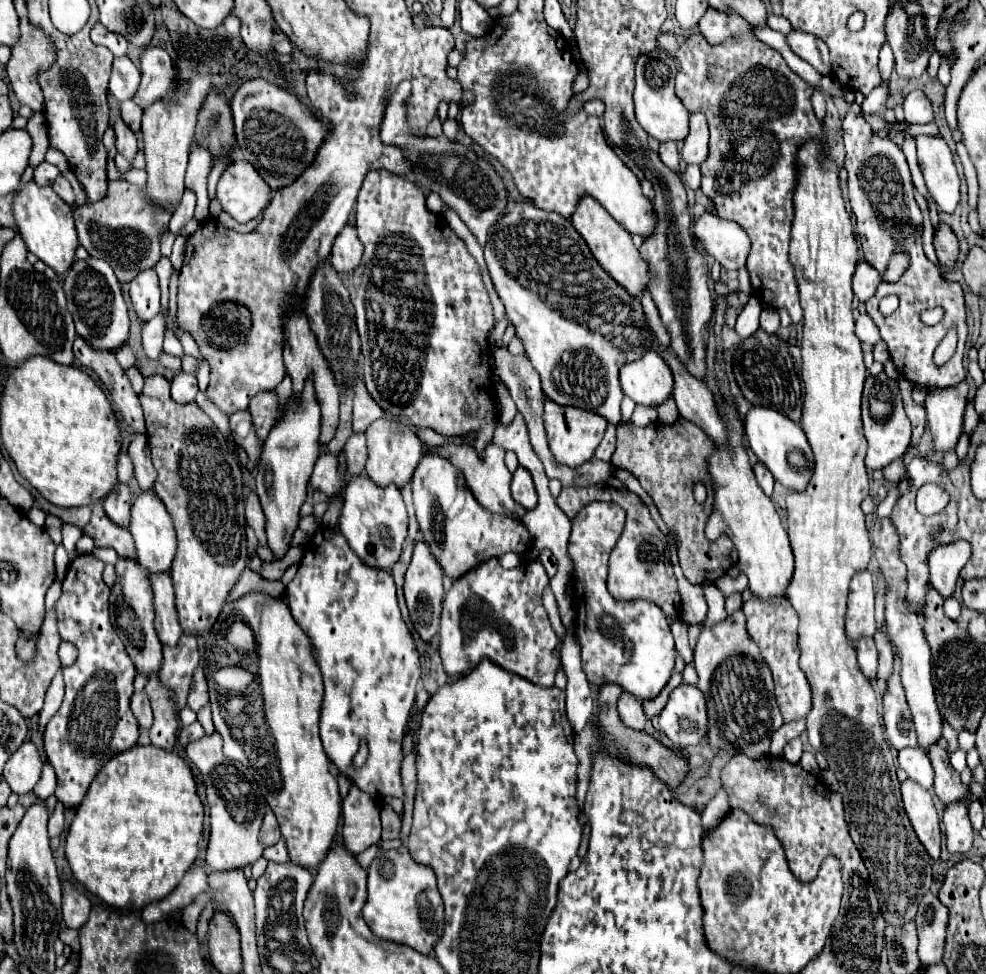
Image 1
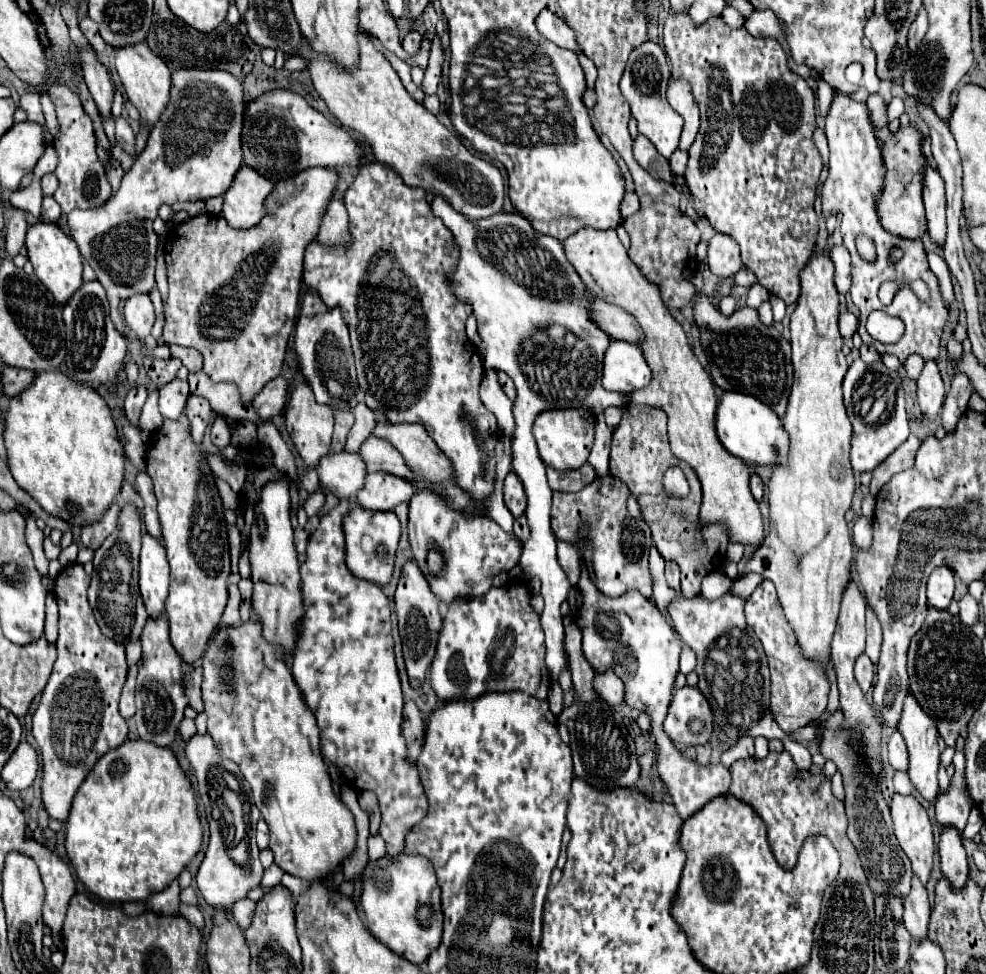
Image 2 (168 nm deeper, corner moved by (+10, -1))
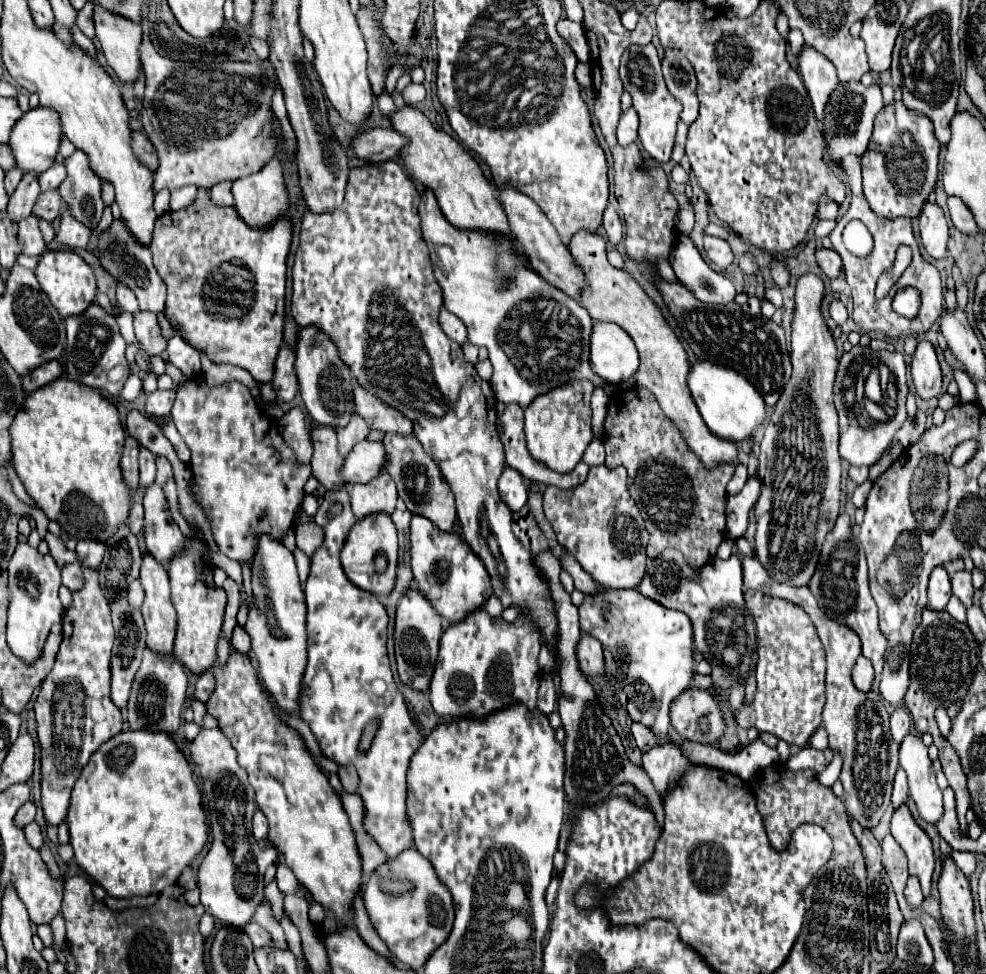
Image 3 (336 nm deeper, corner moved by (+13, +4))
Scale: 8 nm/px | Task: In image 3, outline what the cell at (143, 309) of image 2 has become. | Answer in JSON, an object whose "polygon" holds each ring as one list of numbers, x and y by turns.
{"polygon":[[137,310,133,314,133,322,135,322,135,336,143,344,143,348,151,356,161,356,161,352,167,348,167,342,161,336,157,316,153,312]]}

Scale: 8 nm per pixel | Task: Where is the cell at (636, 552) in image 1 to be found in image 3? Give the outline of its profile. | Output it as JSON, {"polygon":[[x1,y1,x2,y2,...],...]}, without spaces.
{"polygon":[[593,466,583,484,573,490,547,486,543,510,559,544,573,554,591,578,603,588,637,588,647,574,647,530,627,492,623,466]]}

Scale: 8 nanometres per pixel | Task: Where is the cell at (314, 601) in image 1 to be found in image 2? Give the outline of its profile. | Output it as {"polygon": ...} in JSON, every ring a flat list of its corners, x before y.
{"polygon":[[340,499,338,505,328,511,318,529,310,535,306,561,300,567,302,593,306,615,302,621,300,641,294,653,292,675,300,685,300,693,306,707,316,717,320,729,322,755,332,761,344,777,360,791,374,791,380,801,382,823,380,835,386,841,386,853,390,857,402,855,406,833,418,823,428,809,424,789,418,777,416,763,410,763,406,751,406,739,402,735,402,687,394,661,394,639,390,635,390,603,382,589,370,581,354,577,344,563,344,531,342,519,350,511,350,501]]}

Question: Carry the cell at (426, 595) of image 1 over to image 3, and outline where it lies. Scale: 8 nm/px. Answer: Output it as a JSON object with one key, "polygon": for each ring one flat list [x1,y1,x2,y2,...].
{"polygon":[[407,588,399,600,397,620,395,620,395,656,397,656,399,678,405,686,413,690,429,688,431,674,437,662,441,632,443,632,443,626,441,626,439,614,435,614,435,608,427,604,427,598,419,590]]}

